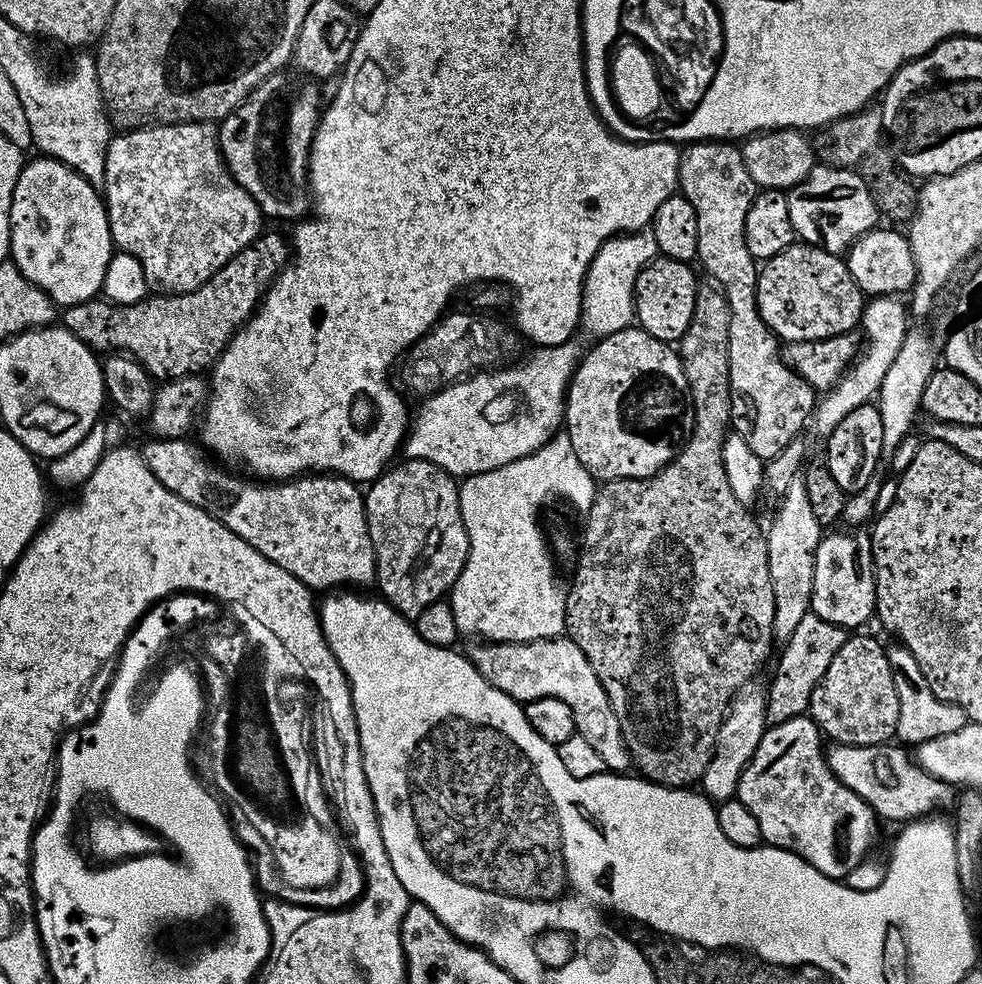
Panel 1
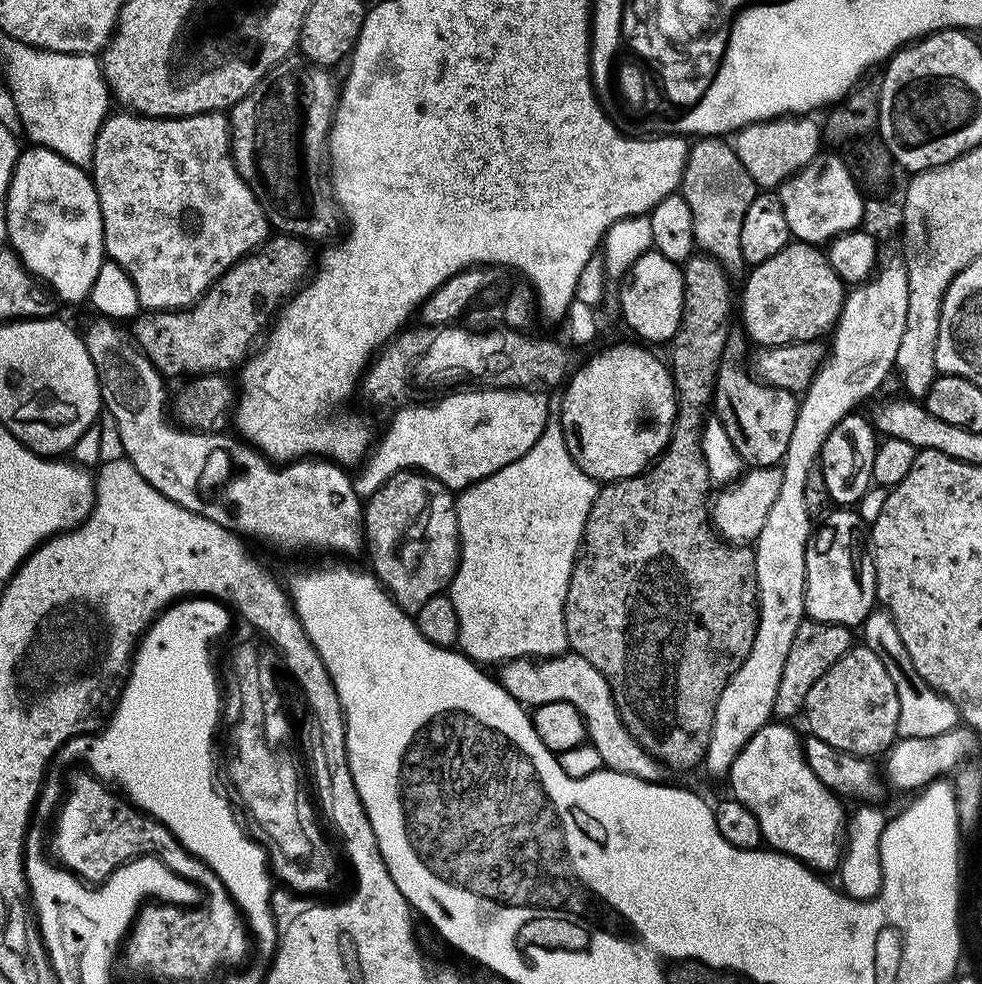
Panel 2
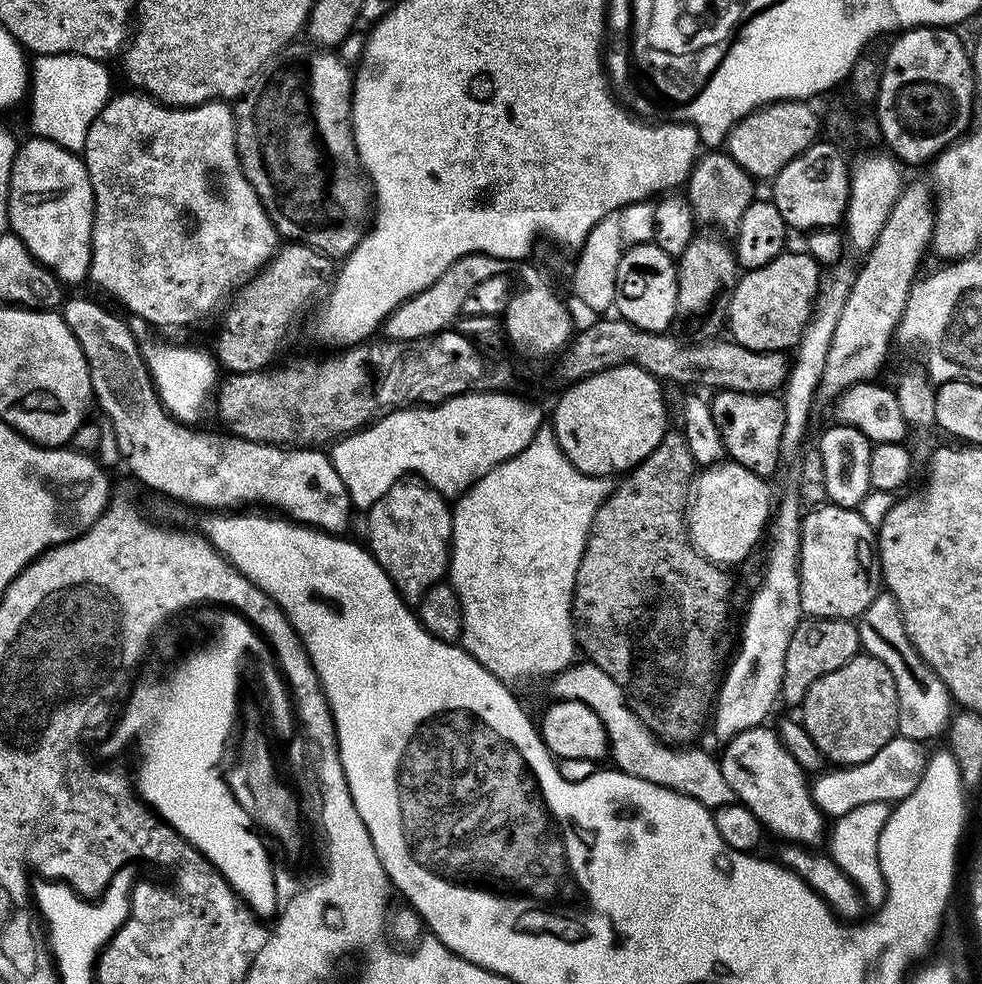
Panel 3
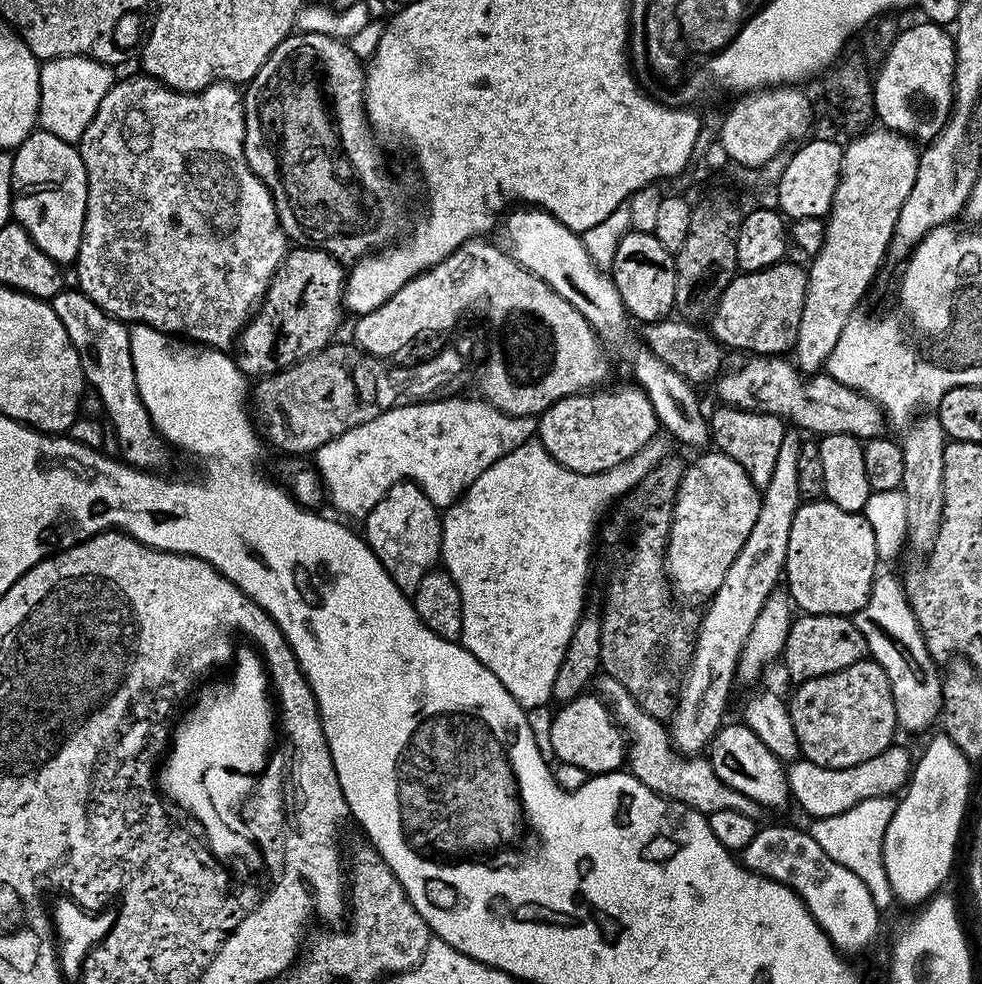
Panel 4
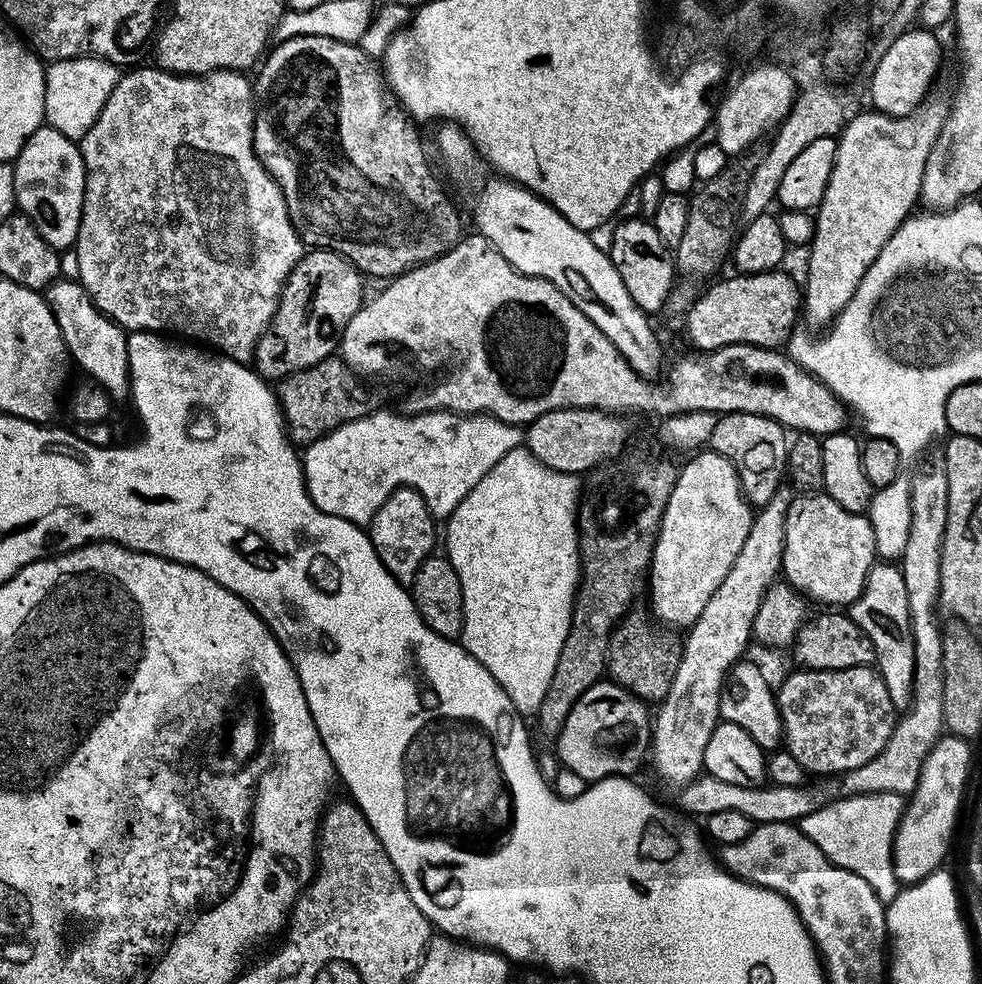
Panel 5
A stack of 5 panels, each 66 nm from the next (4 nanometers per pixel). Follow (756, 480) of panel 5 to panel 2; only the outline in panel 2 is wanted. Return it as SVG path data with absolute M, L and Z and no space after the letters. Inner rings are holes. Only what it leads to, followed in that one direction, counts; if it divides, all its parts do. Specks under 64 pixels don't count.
M725 363L717 372L714 416L722 422L726 434L730 434L730 442L734 442L734 448L745 465L771 468L783 461L786 446L790 446L790 434L794 434L794 424L800 410L798 396L786 389L765 386L750 374L747 367L744 368Z

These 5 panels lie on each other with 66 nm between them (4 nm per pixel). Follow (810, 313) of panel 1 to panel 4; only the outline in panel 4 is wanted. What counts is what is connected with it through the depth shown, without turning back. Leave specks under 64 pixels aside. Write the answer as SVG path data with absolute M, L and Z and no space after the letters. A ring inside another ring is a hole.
M781 262L757 272L738 274L726 286L710 317L711 335L725 349L737 348L743 354L778 356L795 349L798 322L806 302L808 274L803 267Z

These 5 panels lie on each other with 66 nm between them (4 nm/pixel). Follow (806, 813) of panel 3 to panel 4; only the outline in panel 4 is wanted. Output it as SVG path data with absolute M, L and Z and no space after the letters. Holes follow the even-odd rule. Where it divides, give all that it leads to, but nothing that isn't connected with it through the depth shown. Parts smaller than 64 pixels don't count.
M737 722L725 723L717 732L710 745L710 759L714 766L714 774L726 782L726 786L734 786L734 790L742 790L746 798L754 798L761 809L780 808L784 803L789 803L787 774L785 765L766 746L762 746L762 738L754 734L747 724ZM712 752L712 753L711 753Z

